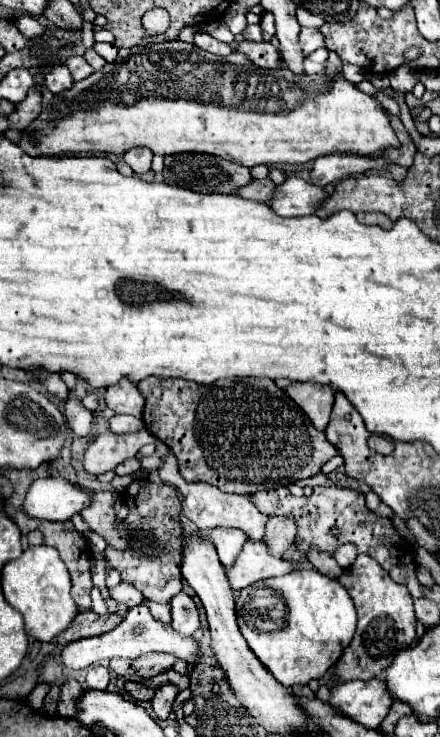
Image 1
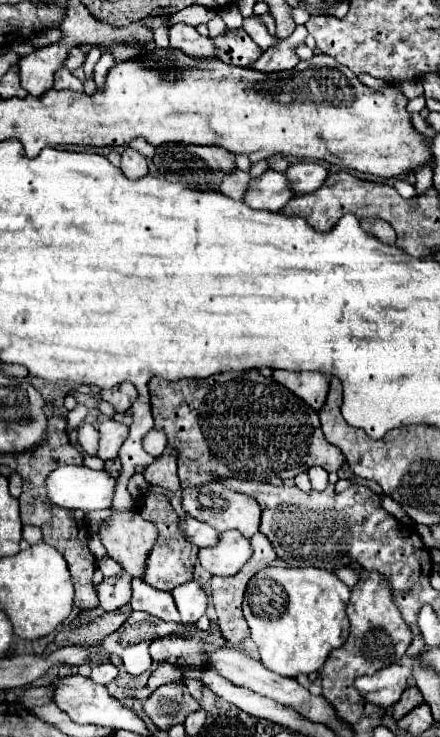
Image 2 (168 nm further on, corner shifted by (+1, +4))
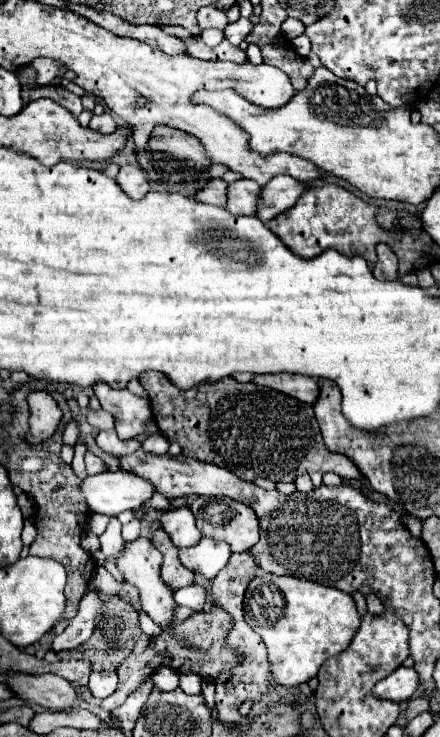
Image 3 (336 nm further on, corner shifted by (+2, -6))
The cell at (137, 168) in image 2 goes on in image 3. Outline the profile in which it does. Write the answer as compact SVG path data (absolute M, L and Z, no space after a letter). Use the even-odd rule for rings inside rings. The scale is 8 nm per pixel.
M131 164L121 166L115 180L123 188L123 192L131 198L143 198L149 192L149 182L139 166L131 166Z

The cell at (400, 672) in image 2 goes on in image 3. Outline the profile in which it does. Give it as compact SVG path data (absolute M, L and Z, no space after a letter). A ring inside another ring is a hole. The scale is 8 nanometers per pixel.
M401 666L393 674L389 674L387 678L383 678L381 682L375 684L373 696L391 700L391 702L405 702L415 694L417 684L419 684L417 672L413 672L413 668Z

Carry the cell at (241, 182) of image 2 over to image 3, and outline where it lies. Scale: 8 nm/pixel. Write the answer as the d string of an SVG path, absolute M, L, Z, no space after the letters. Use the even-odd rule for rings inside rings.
M221 178L211 180L201 192L197 192L195 200L213 204L213 206L225 206L227 204L227 182Z

